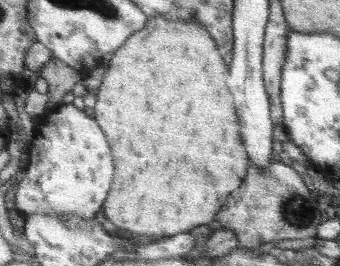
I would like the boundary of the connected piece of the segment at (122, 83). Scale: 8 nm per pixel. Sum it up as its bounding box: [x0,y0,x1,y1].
[91,17,249,241]

